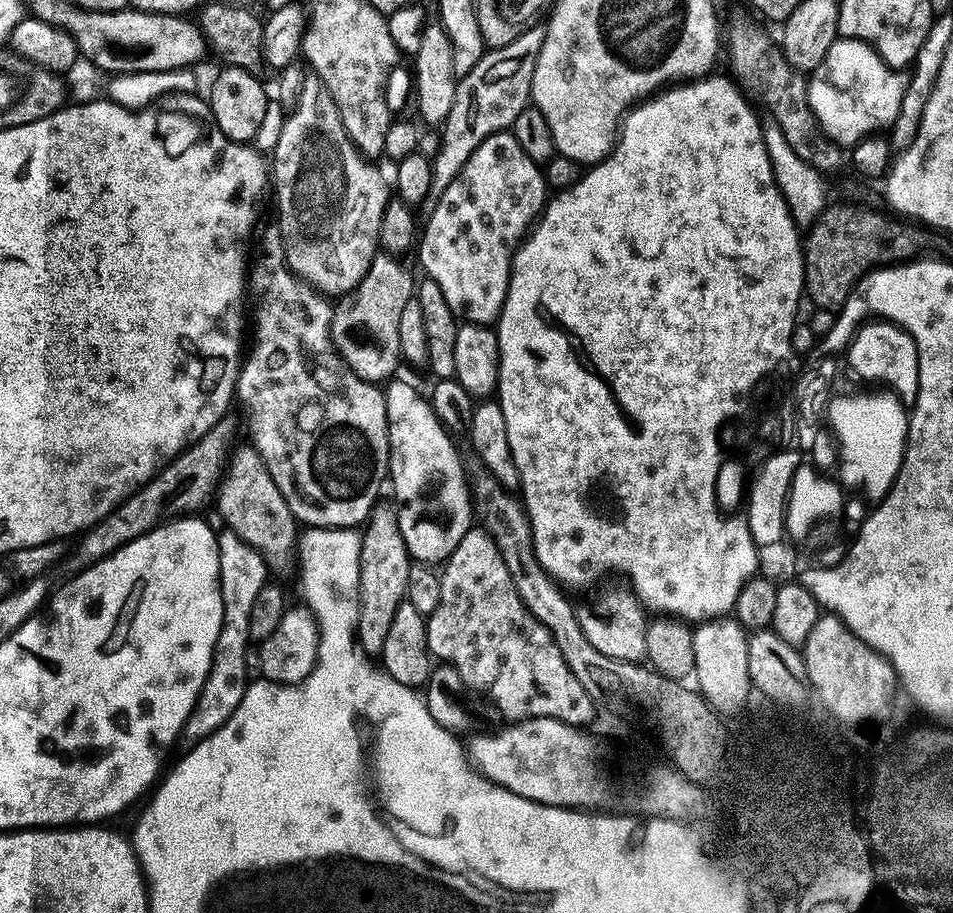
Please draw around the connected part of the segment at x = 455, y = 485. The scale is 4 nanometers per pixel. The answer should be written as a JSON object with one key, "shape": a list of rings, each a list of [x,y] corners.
{"shape":[[[396,379],[387,381],[388,388],[385,387],[383,393],[388,423],[388,476],[396,491],[396,500],[400,503],[400,508],[395,509],[397,524],[413,561],[439,565],[454,554],[474,524],[474,501],[466,475],[466,464],[460,461],[460,452],[452,441],[453,433],[436,416],[425,393],[423,396],[408,380]]]}

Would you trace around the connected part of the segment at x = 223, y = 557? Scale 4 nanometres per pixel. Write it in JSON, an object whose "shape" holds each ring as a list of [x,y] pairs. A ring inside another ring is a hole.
{"shape":[[[221,531],[216,537],[216,545],[220,551],[220,589],[224,613],[222,614],[222,630],[218,634],[216,649],[212,655],[212,669],[208,671],[206,682],[196,699],[190,718],[184,723],[183,735],[192,736],[193,741],[205,740],[210,733],[218,730],[228,721],[230,714],[238,710],[238,702],[246,694],[250,683],[248,676],[248,644],[250,645],[250,609],[254,607],[254,598],[258,598],[258,590],[269,583],[268,568],[265,557],[246,543],[234,531]]]}

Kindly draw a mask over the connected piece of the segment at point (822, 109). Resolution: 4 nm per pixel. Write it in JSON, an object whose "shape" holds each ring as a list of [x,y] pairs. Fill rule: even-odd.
{"shape":[[[837,38],[808,80],[808,101],[820,129],[841,146],[857,144],[865,136],[887,129],[898,118],[904,93],[904,84],[896,84],[892,76],[893,68],[870,45]]]}

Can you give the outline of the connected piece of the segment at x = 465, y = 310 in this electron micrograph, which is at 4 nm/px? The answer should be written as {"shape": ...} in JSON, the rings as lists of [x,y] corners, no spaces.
{"shape":[[[511,131],[495,132],[490,138],[486,138],[482,142],[482,146],[478,146],[478,150],[474,150],[474,154],[470,154],[470,158],[466,162],[466,166],[454,178],[454,182],[450,182],[450,186],[446,186],[444,192],[439,193],[436,209],[428,216],[428,225],[423,225],[422,231],[418,236],[418,248],[420,244],[420,264],[425,268],[427,279],[438,282],[438,290],[442,290],[442,294],[446,298],[446,306],[450,306],[450,310],[461,321],[470,324],[491,325],[497,319],[502,310],[502,306],[506,302],[506,294],[508,293],[508,279],[512,277],[512,258],[514,249],[525,239],[526,233],[533,227],[534,221],[539,217],[545,203],[546,195],[545,173],[542,171],[541,165],[530,159],[523,152],[522,146],[515,140]]]}

